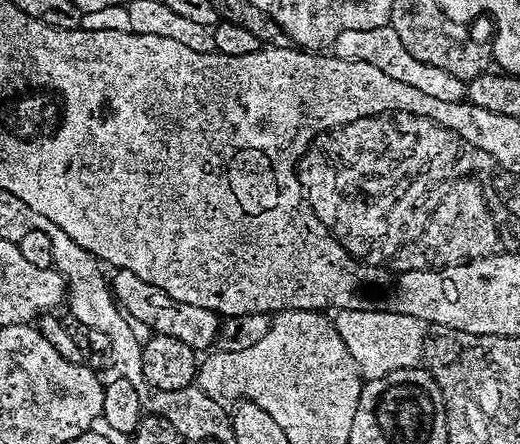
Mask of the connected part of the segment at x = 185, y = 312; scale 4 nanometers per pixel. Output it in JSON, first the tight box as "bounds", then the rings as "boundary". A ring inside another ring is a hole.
{"bounds":[113,269,220,352],"boundary":[[[116,269],[113,274],[113,293],[116,302],[130,314],[136,322],[143,323],[155,334],[167,334],[171,338],[189,344],[196,352],[204,352],[219,338],[220,315],[209,308],[197,308],[197,304],[185,304],[181,300],[173,300],[161,288],[152,282],[141,280],[128,270]],[[115,274],[115,278],[114,278]]]}

